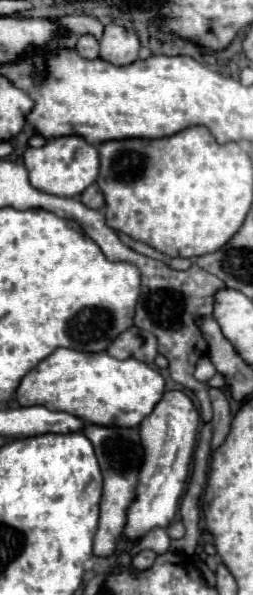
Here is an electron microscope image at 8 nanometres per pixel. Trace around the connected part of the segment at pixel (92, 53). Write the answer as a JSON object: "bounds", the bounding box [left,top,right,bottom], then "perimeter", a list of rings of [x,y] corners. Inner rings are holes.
{"bounds":[77,35,99,59],"perimeter":[[[83,35],[77,41],[77,53],[85,59],[97,59],[99,57],[99,43],[91,35]]]}

